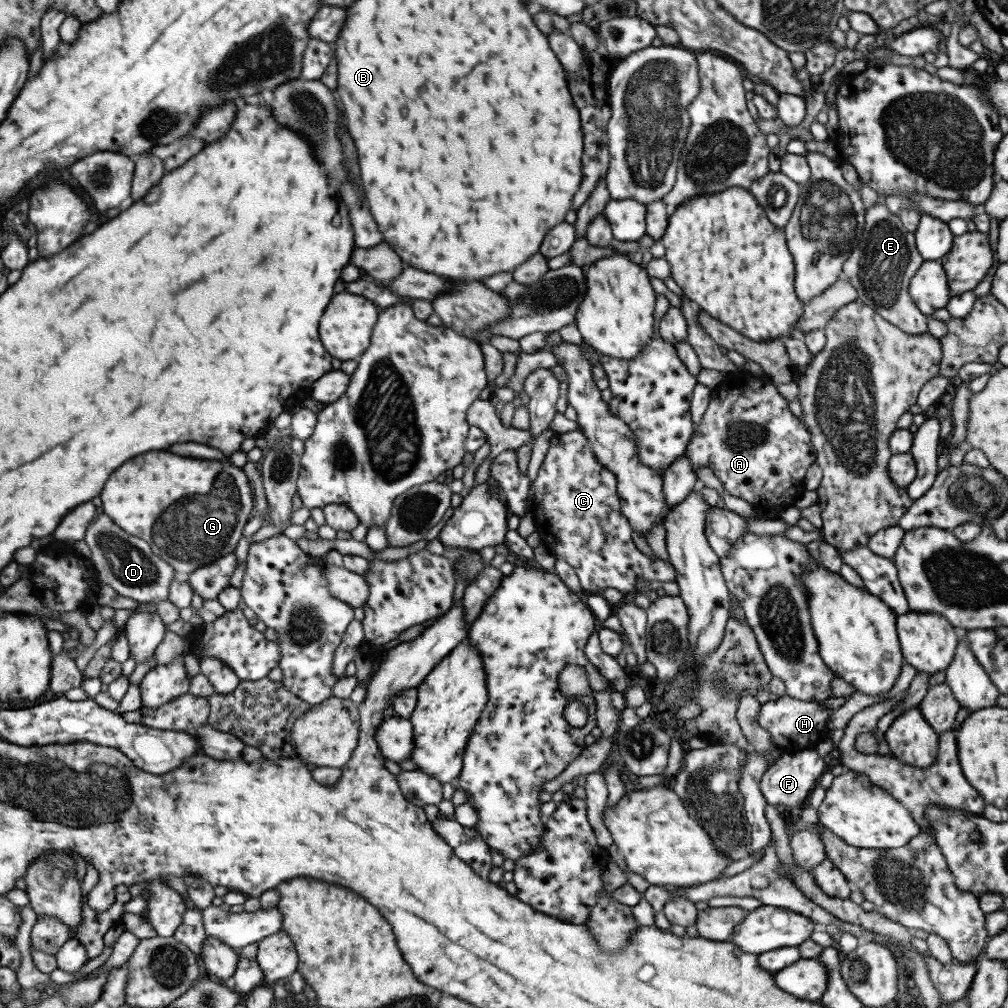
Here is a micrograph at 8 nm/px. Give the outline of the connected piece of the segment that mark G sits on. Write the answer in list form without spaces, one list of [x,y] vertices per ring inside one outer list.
[[[146,452],[128,460],[110,476],[100,498],[104,514],[123,531],[145,540],[153,553],[171,564],[181,576],[233,552],[242,537],[243,526],[256,513],[252,483],[242,468],[217,460],[182,458],[170,452]]]

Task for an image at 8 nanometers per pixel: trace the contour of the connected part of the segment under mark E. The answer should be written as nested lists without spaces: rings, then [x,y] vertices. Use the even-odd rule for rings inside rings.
[[[878,200],[865,214],[865,224],[859,243],[844,261],[842,276],[856,289],[857,298],[870,305],[882,318],[901,331],[922,334],[927,331],[930,317],[922,314],[908,292],[910,280],[923,263],[915,246],[914,233],[904,228],[898,215],[889,212],[886,204]]]

